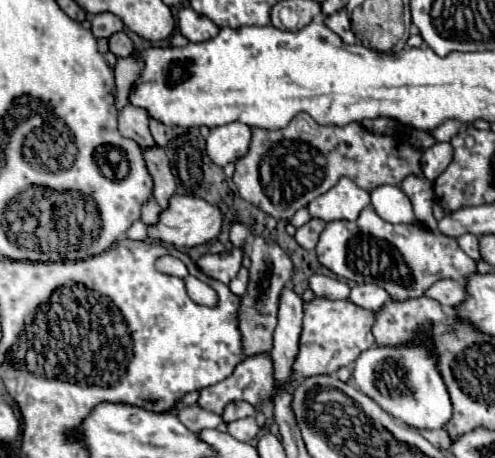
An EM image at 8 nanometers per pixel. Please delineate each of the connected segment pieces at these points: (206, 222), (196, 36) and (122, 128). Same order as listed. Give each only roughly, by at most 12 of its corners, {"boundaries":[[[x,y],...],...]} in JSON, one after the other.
{"boundaries":[[[175,194],[151,240],[193,248],[221,232],[219,208]],[[193,8],[177,12],[177,28],[189,42],[205,42],[219,32]],[[133,104],[119,112],[119,132],[141,148],[155,144],[149,114]]]}

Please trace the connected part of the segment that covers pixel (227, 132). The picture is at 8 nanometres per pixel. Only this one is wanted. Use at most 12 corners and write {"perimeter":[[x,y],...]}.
{"perimeter":[[241,122],[211,128],[205,150],[225,166],[247,154],[251,128]]}

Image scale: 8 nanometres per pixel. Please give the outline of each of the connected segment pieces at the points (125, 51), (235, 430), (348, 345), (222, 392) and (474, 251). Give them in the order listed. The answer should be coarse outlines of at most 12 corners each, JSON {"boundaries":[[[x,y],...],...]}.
{"boundaries":[[[125,32],[109,38],[109,50],[117,58],[133,54],[133,42]],[[255,418],[227,424],[227,432],[241,442],[259,434]],[[303,302],[289,384],[335,374],[375,344],[373,312]],[[271,354],[243,358],[233,374],[199,392],[215,414],[233,400],[258,405],[281,390]],[[475,234],[457,238],[461,250],[479,260],[479,238]]]}

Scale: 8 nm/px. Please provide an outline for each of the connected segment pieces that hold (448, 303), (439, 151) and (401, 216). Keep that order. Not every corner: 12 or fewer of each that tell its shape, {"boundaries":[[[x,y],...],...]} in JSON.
{"boundaries":[[[441,278],[425,296],[437,300],[445,312],[453,312],[465,298],[461,282]],[[437,142],[421,158],[433,182],[449,166],[453,146]],[[377,186],[373,210],[393,224],[413,224],[413,208],[399,186]]]}

